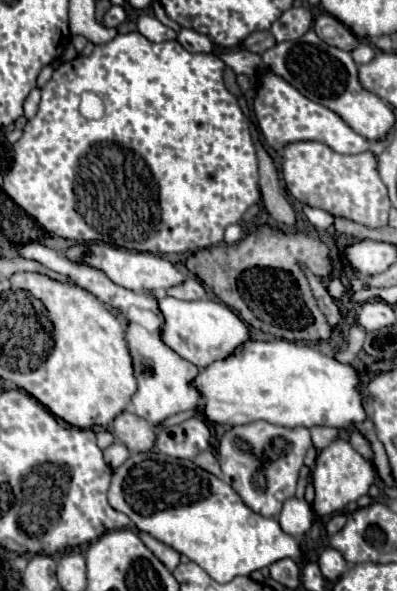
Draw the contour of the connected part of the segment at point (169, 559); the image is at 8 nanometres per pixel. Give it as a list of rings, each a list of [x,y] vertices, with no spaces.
[[[139,532],[139,538],[143,538],[143,544],[145,544],[169,570],[175,570],[175,566],[179,564],[179,556],[181,556],[177,550],[173,550],[171,546],[159,542],[157,538],[153,538],[153,536],[147,534],[147,532]]]

